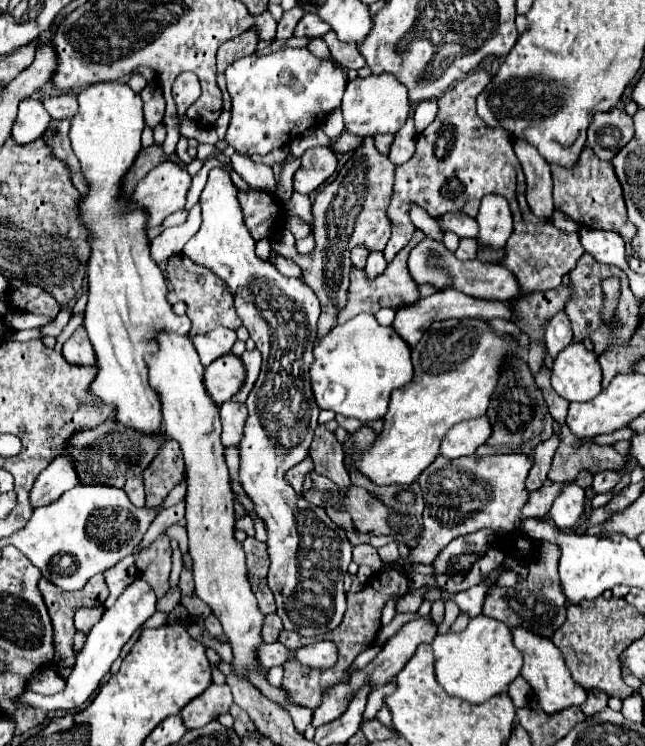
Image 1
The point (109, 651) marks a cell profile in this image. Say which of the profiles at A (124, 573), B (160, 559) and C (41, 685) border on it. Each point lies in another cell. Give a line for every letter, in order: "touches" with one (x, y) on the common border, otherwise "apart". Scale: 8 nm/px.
A: touches (122, 592)
B: touches (150, 586)
C: touches (45, 694)

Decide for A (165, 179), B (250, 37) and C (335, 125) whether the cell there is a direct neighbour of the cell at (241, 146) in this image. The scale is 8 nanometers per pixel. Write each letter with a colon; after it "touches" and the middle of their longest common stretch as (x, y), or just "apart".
A: apart
B: touches (232, 64)
C: touches (327, 115)

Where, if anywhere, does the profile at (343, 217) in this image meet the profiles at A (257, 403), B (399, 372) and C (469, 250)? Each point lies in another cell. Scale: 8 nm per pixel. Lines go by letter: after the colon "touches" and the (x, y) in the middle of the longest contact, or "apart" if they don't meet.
A: touches (318, 302)
B: touches (327, 332)
C: apart

